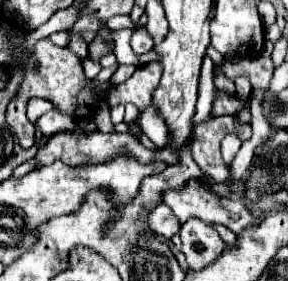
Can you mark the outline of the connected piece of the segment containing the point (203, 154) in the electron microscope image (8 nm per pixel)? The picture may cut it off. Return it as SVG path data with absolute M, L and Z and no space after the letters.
M230 116L212 118L208 124L194 126L192 130L194 132L192 156L200 166L200 170L210 174L214 182L224 182L230 176L230 170L226 168L220 156L220 142L232 130L238 130L242 140L248 140L252 136L252 126L249 123L238 126L236 120Z

